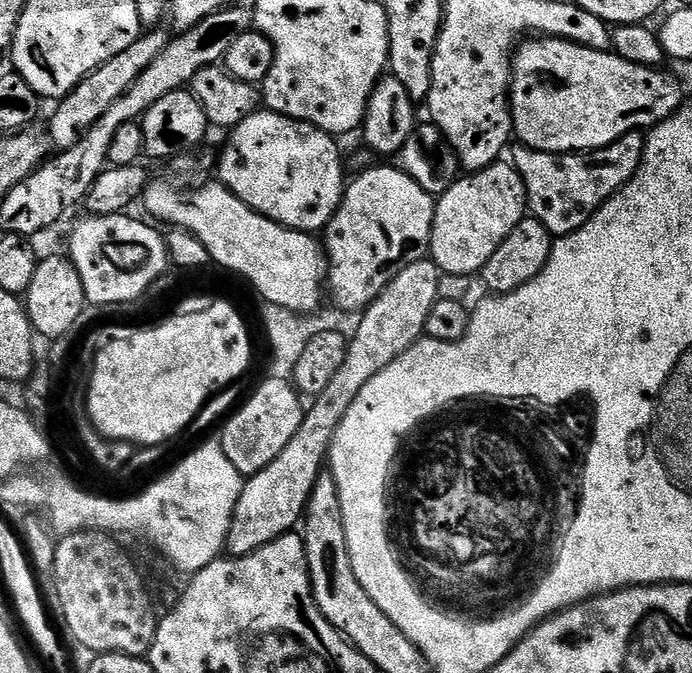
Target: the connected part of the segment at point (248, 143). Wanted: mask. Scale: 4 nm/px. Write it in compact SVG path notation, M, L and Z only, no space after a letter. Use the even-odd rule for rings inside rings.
M279 110L250 114L236 128L227 133L228 141L220 152L219 183L224 184L250 210L278 222L284 228L293 228L309 234L323 233L330 218L338 210L344 196L344 160L335 139L321 128L284 116Z

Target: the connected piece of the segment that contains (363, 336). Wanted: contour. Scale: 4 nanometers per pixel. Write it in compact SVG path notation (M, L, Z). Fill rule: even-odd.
M430 258L414 262L403 268L384 287L373 304L363 309L359 317L360 325L356 333L351 333L348 341L342 366L338 366L326 390L322 390L322 394L315 396L307 405L302 426L298 426L298 434L290 438L286 450L282 450L282 454L278 454L270 466L245 479L228 531L226 552L229 557L257 552L262 546L274 542L274 538L284 536L301 523L304 507L308 504L317 477L325 469L328 449L332 446L337 426L342 418L346 418L346 410L350 410L362 386L366 386L366 382L370 382L370 378L374 378L380 368L390 366L394 358L410 350L424 336L430 306L440 299L438 282L441 275L440 269Z

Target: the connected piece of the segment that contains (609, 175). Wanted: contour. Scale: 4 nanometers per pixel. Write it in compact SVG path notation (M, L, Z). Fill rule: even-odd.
M627 132L622 138L618 138L618 142L598 148L595 152L543 152L537 148L513 147L510 163L518 170L524 183L528 195L527 211L531 219L542 222L542 226L546 226L553 237L565 236L581 228L623 184L634 178L644 157L644 141L645 137L640 132Z

